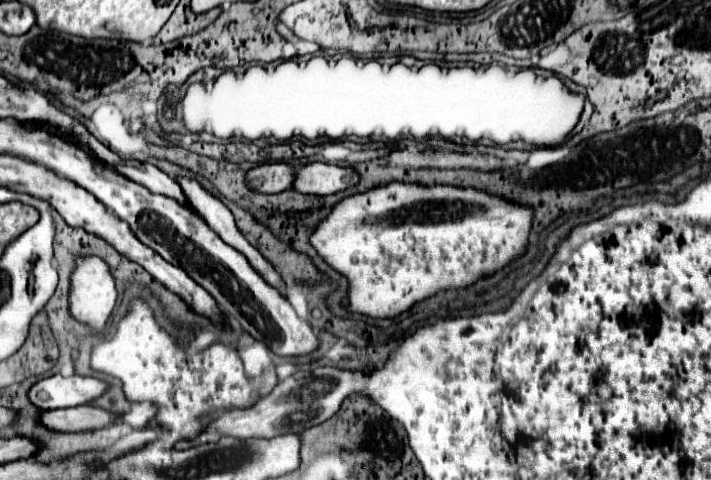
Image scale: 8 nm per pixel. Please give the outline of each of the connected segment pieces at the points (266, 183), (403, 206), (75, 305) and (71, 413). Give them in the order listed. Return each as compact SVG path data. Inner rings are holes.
M285 162L261 164L247 172L247 184L261 194L279 194L293 186L297 170Z
M397 182L391 186L383 186L379 190L369 190L367 194L355 194L355 196L341 200L341 204L337 204L331 210L331 214L327 214L327 218L317 226L315 234L311 236L311 244L337 272L345 274L351 280L351 292L349 292L349 310L351 312L359 312L359 314L365 314L371 318L393 318L393 316L409 310L415 302L419 302L427 296L433 296L447 288L469 286L479 276L497 272L509 260L513 260L515 256L525 252L529 230L531 230L531 212L525 206L511 204L511 202L499 202L499 198L491 198L489 194L483 194L479 190L455 190L453 186L435 186L435 190L423 190L423 186L403 186L403 182Z
M79 258L71 280L71 314L101 332L117 302L115 280L109 266L101 258Z
M91 404L75 406L75 408L59 408L59 410L43 410L37 416L39 424L55 430L55 432L83 432L83 430L97 430L115 420L113 414L107 410L95 408Z

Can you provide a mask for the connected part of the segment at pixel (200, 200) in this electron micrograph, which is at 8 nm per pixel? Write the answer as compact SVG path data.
M177 176L175 182L181 186L187 202L197 210L197 214L203 214L203 218L211 226L211 230L215 230L219 234L219 238L223 238L223 242L227 242L229 246L243 252L247 256L247 260L251 262L251 266L255 266L255 270L261 270L261 274L267 278L267 282L271 282L271 286L275 286L283 294L285 284L283 284L281 276L261 256L261 252L245 240L245 236L239 232L239 228L235 224L231 210L219 198L215 198L211 192L207 192L197 180Z

